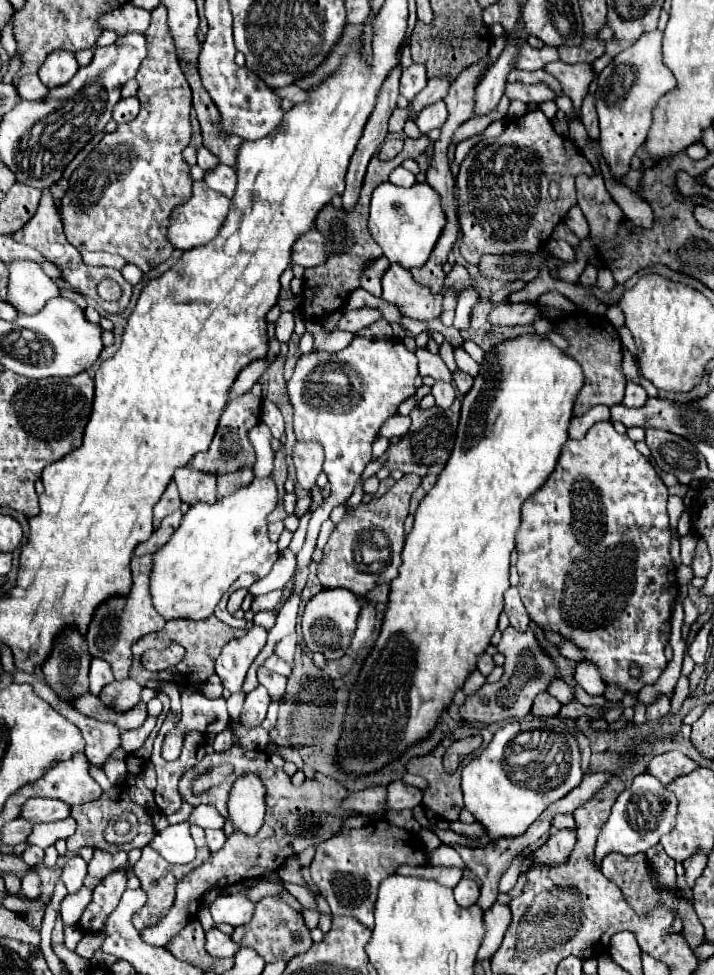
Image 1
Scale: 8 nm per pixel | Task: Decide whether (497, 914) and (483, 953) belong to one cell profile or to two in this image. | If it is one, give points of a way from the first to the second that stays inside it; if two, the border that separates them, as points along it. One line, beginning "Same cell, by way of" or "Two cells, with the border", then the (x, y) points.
Same cell, by way of (494, 934)

